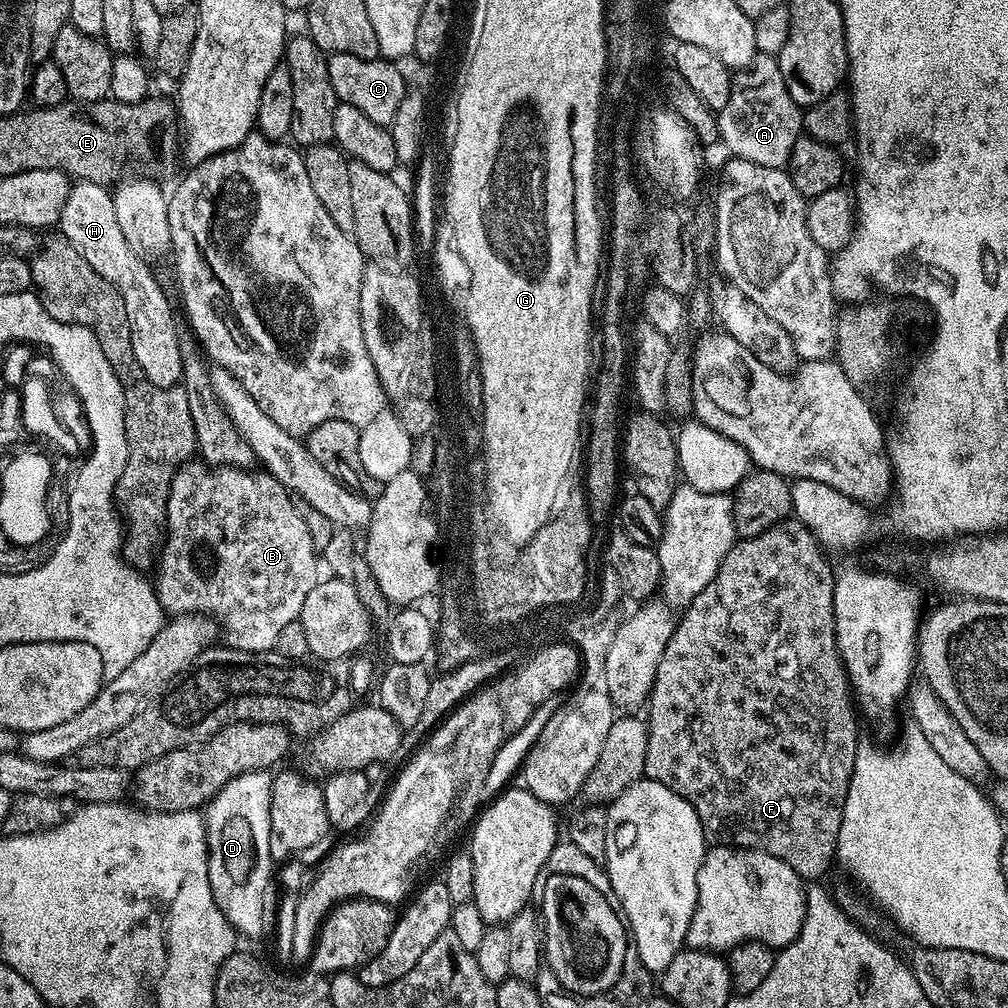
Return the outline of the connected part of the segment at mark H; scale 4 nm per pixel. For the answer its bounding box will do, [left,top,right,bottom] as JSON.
[58,180,185,388]

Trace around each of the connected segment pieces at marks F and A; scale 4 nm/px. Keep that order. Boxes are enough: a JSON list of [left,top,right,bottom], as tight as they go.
[[644,518,858,882],[716,55,802,168]]

